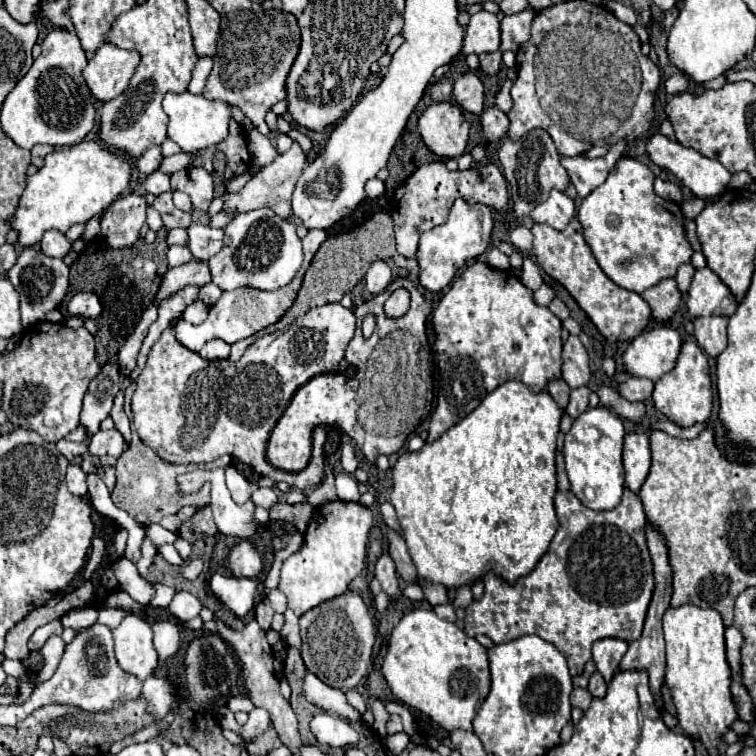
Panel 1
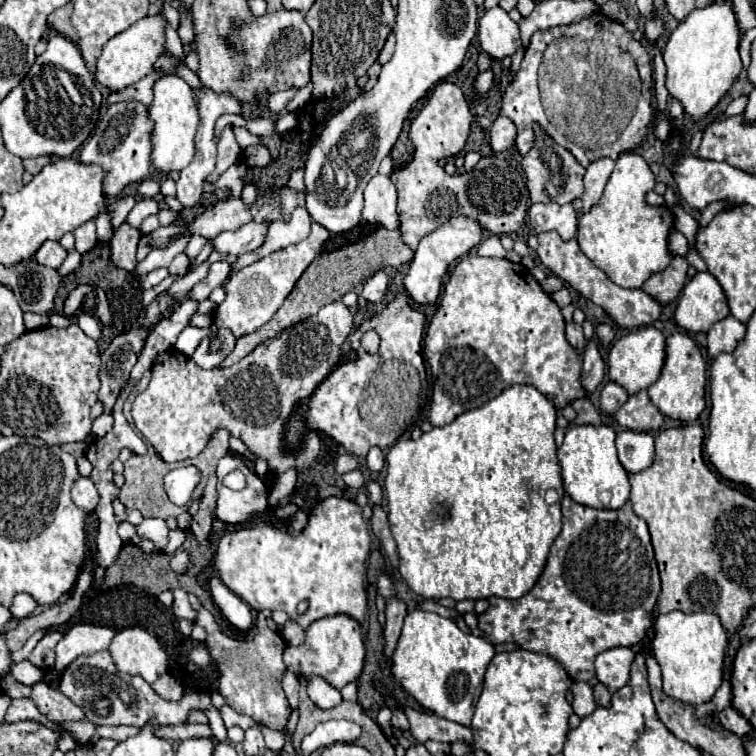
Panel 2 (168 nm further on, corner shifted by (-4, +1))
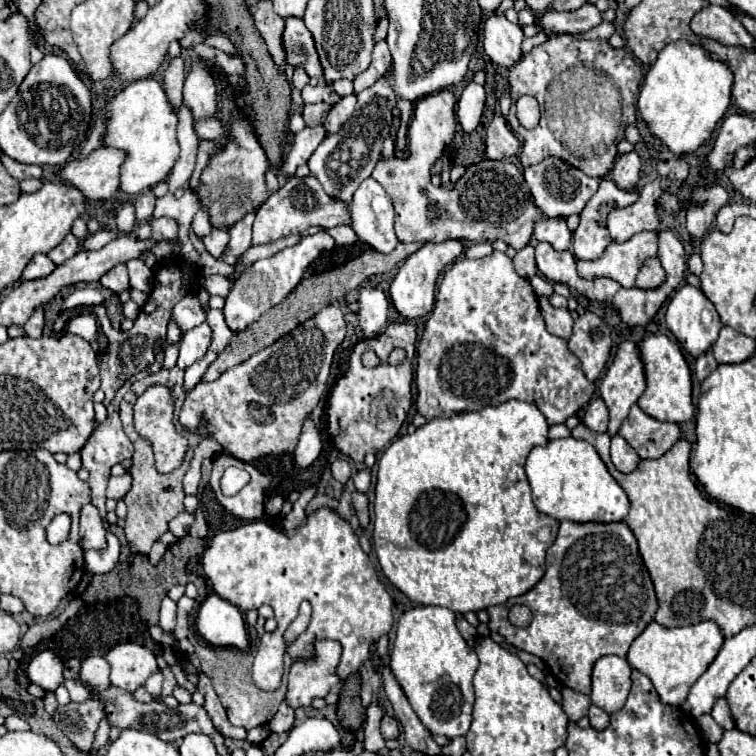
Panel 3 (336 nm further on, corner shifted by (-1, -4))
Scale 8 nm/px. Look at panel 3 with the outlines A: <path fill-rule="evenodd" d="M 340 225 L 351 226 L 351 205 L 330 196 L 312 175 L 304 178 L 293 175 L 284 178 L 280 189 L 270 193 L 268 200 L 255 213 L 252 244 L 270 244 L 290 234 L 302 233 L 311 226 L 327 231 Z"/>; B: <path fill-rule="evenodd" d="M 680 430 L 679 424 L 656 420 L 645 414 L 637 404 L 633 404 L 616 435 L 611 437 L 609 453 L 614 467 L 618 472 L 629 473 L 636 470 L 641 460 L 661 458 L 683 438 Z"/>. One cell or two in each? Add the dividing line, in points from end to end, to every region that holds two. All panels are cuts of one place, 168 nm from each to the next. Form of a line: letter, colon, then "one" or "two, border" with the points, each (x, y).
A: one
B: two, border (616, 433), (630, 446), (641, 459)

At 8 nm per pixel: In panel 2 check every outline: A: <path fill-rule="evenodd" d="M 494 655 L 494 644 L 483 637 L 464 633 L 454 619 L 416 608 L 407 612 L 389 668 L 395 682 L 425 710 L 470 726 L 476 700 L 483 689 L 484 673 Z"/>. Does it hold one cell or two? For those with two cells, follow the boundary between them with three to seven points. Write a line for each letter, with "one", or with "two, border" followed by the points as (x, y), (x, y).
A: one

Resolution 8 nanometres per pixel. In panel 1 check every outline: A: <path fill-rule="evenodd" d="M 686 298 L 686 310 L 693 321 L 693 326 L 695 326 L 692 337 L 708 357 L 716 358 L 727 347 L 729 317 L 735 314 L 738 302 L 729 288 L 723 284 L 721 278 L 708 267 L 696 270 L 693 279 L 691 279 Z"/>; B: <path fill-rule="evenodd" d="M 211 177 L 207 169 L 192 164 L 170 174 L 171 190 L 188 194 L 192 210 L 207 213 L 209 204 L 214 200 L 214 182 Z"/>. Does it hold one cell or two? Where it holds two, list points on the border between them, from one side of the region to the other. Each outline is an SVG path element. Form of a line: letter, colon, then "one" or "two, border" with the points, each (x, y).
A: two, border (728, 317), (726, 315), (709, 315), (692, 319)
B: one

